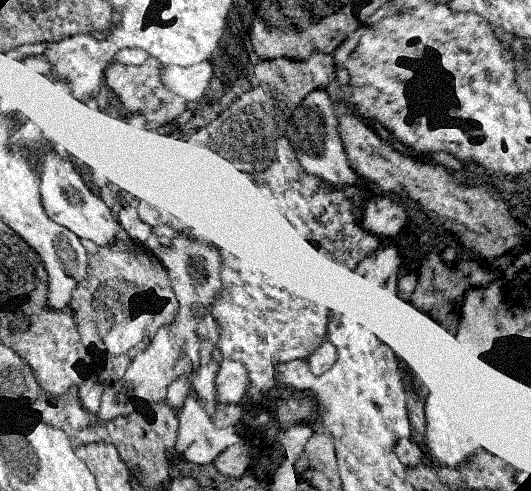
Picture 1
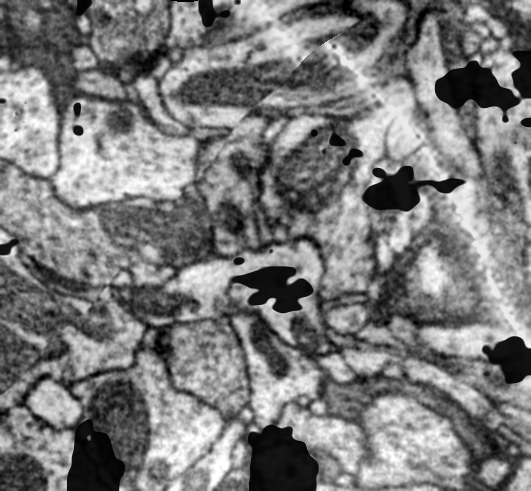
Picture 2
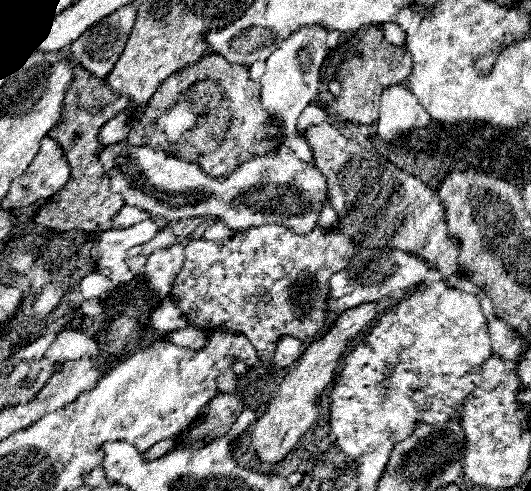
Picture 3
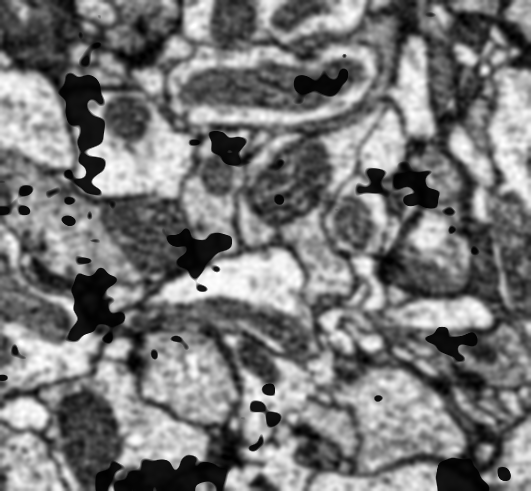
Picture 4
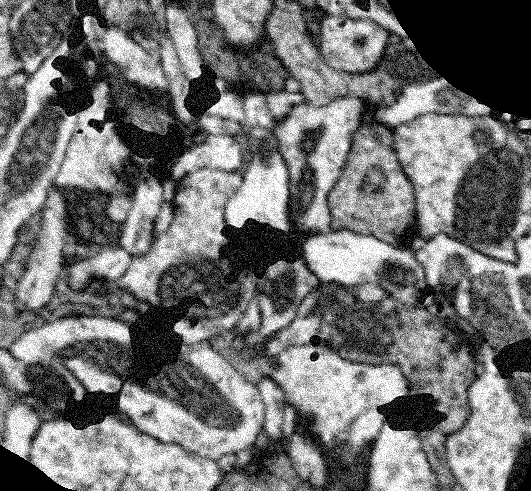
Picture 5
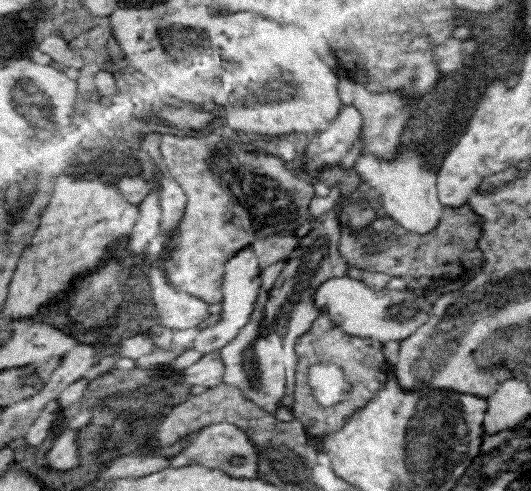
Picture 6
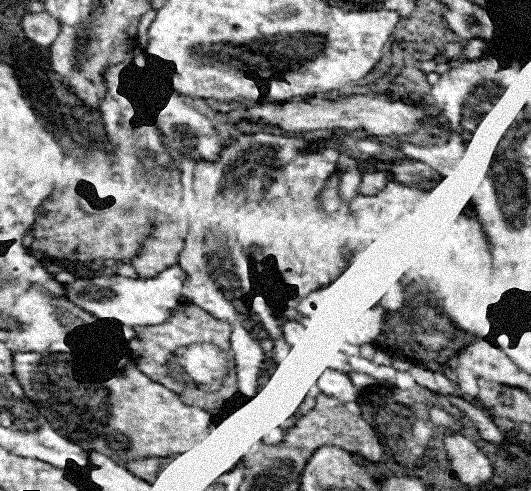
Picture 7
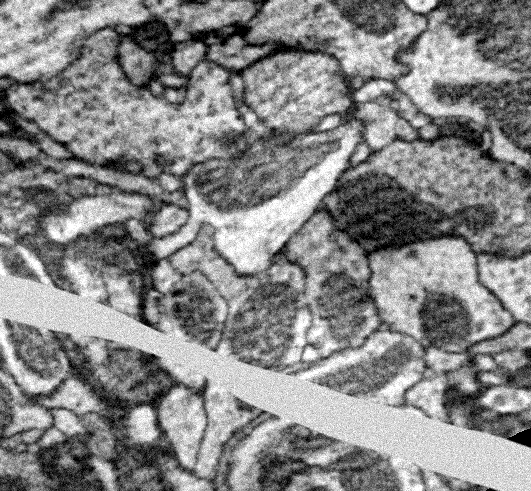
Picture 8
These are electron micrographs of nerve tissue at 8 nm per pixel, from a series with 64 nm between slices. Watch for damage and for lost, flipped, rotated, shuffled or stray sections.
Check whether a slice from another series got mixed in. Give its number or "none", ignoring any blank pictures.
none

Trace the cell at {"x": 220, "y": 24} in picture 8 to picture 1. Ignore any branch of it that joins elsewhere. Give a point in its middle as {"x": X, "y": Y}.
{"x": 104, "y": 462}

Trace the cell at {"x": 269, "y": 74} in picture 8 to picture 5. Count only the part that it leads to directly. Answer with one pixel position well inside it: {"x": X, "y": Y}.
{"x": 374, "y": 189}

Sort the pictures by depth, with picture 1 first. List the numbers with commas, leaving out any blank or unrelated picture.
1, 3, 7, 6, 5, 2, 4, 8

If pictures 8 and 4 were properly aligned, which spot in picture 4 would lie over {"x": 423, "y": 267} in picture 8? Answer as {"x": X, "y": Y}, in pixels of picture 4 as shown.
{"x": 127, "y": 171}

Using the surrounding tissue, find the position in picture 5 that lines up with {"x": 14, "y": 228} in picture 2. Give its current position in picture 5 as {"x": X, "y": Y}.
{"x": 460, "y": 397}

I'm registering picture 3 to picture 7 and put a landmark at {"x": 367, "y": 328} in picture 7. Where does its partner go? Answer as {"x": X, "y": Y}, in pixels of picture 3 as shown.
{"x": 158, "y": 282}

